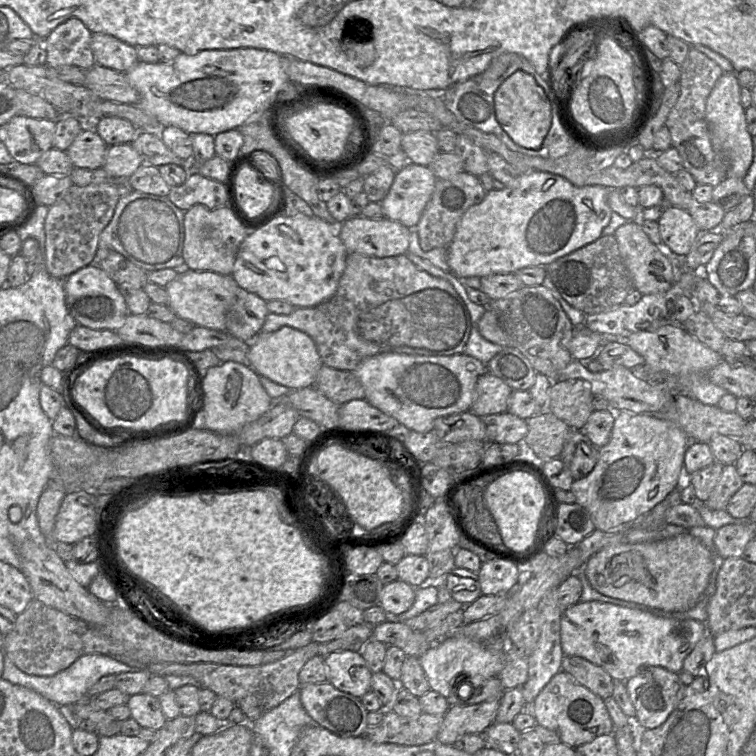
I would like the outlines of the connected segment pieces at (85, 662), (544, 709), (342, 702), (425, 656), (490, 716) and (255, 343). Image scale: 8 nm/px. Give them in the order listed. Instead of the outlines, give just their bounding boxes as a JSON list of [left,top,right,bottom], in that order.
[[2,653,146,706],[527,670,614,748],[299,681,368,736],[418,635,506,698],[436,700,499,745],[248,326,322,390]]

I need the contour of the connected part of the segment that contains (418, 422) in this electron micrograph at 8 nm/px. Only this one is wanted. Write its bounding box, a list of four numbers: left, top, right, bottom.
[354,352,487,431]

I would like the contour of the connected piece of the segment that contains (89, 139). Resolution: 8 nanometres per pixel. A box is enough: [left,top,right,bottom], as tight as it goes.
[66,126,108,168]

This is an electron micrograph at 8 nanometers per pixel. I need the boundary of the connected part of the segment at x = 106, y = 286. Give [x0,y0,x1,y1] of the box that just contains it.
[64,265,129,330]

